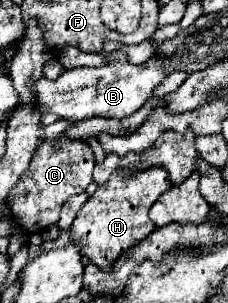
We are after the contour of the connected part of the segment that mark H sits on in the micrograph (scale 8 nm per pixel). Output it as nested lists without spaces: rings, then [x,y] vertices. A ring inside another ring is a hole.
[[[151,167],[149,171],[139,171],[137,175],[117,175],[113,173],[107,183],[103,183],[79,209],[75,221],[71,223],[71,243],[75,243],[91,263],[95,263],[103,273],[113,271],[113,263],[141,239],[155,231],[153,221],[147,217],[151,205],[171,189],[167,171],[161,167]]]

